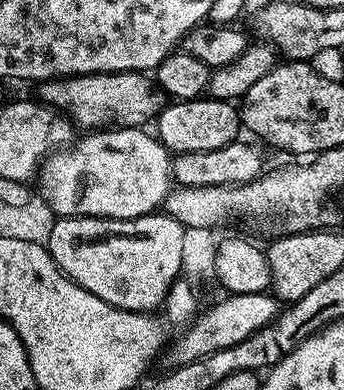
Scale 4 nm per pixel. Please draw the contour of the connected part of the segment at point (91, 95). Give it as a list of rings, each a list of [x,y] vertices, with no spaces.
[[[145,72],[132,73],[83,73],[73,77],[60,77],[43,81],[38,93],[54,109],[67,113],[74,121],[90,125],[91,130],[102,131],[107,127],[132,129],[153,122],[164,108],[164,94],[150,81]]]

